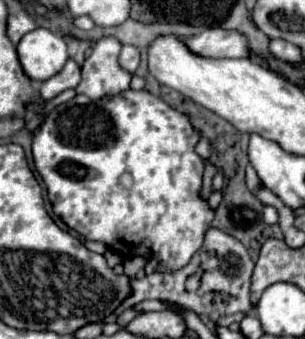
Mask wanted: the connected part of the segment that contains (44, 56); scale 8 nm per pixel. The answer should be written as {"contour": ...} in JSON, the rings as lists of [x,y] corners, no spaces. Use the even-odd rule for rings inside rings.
{"contour":[[[37,27],[21,39],[17,45],[17,55],[23,71],[33,81],[45,81],[57,75],[69,59],[65,39],[43,27]]]}

